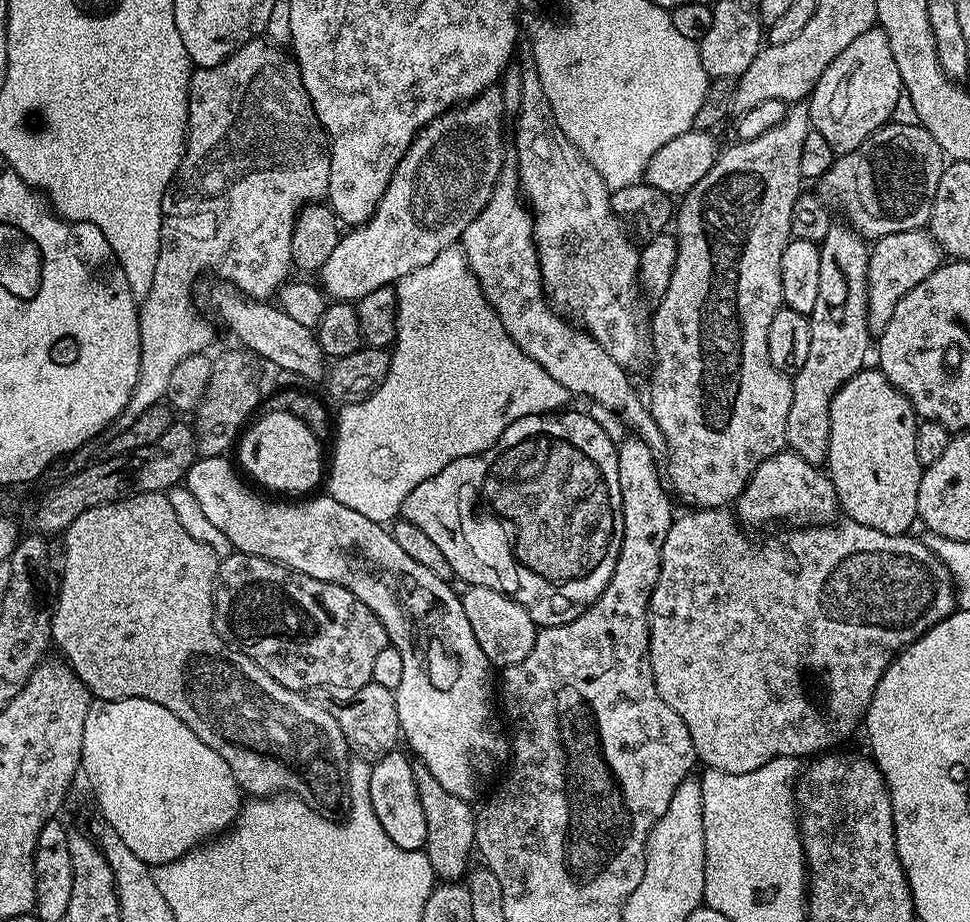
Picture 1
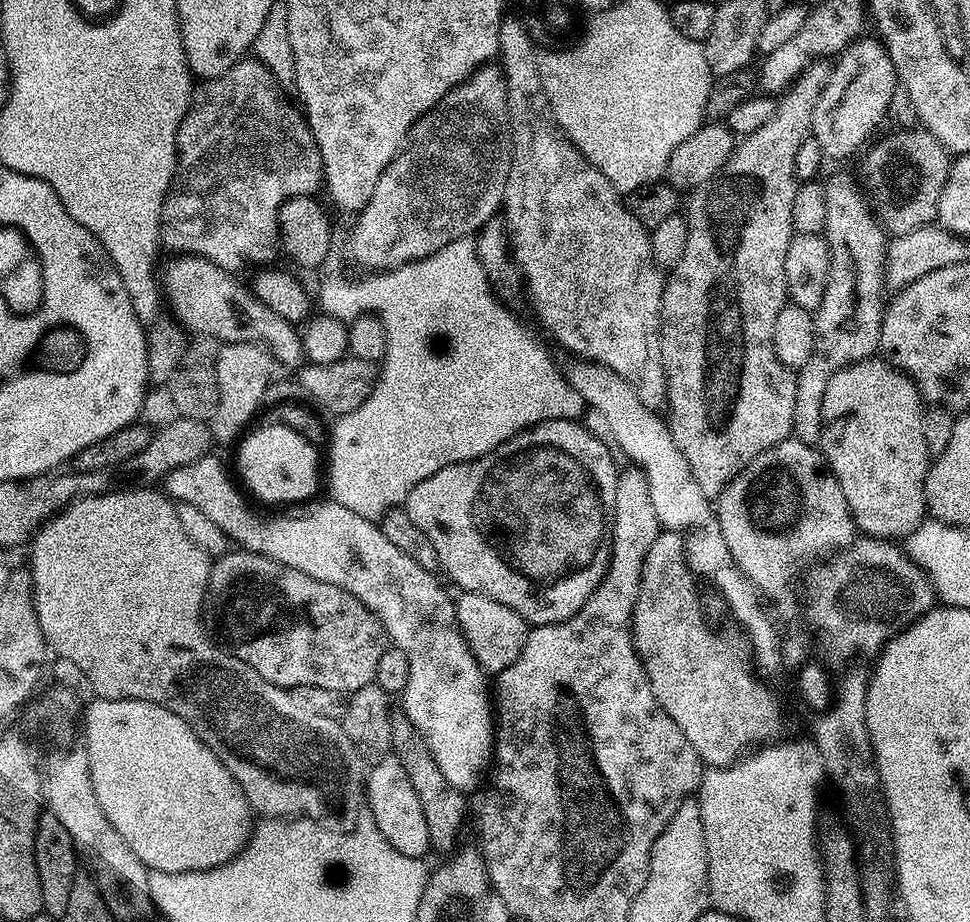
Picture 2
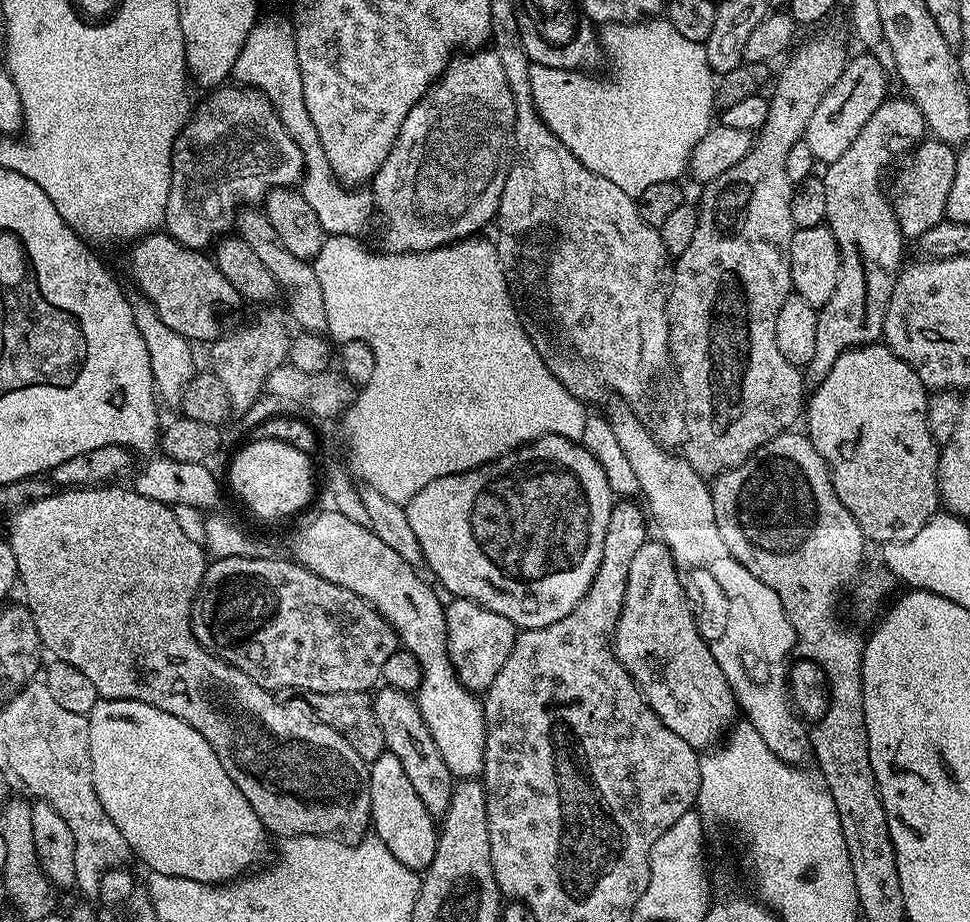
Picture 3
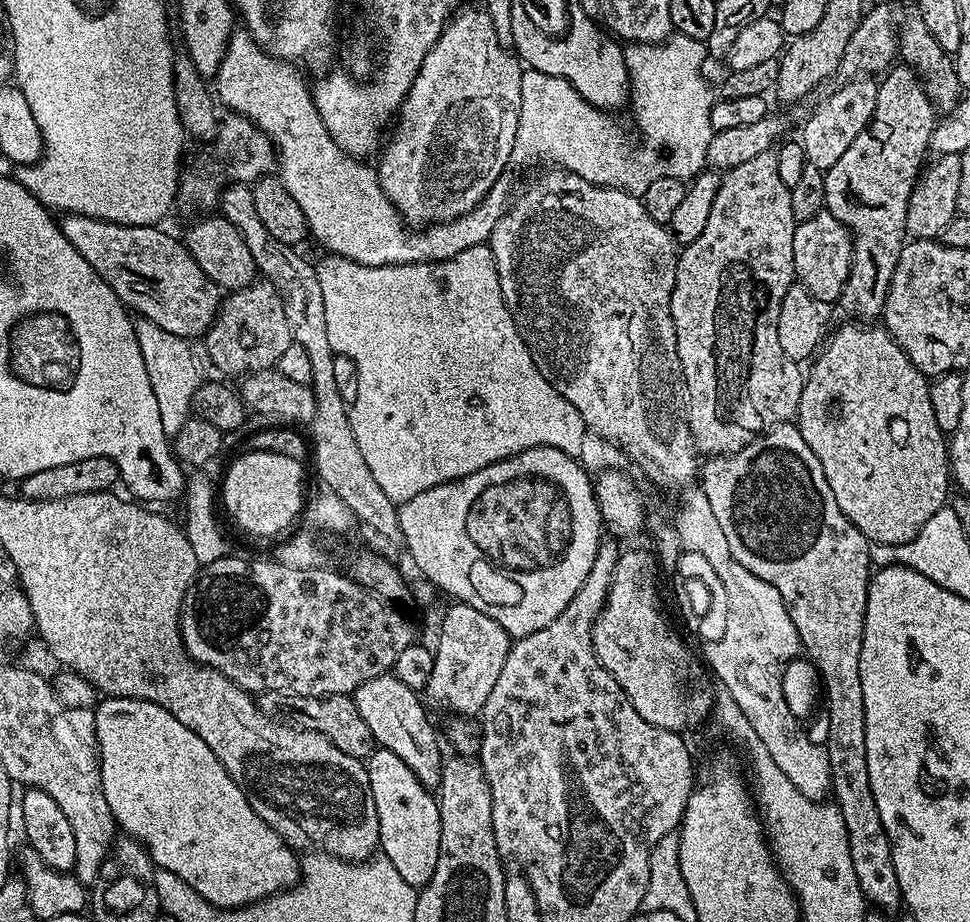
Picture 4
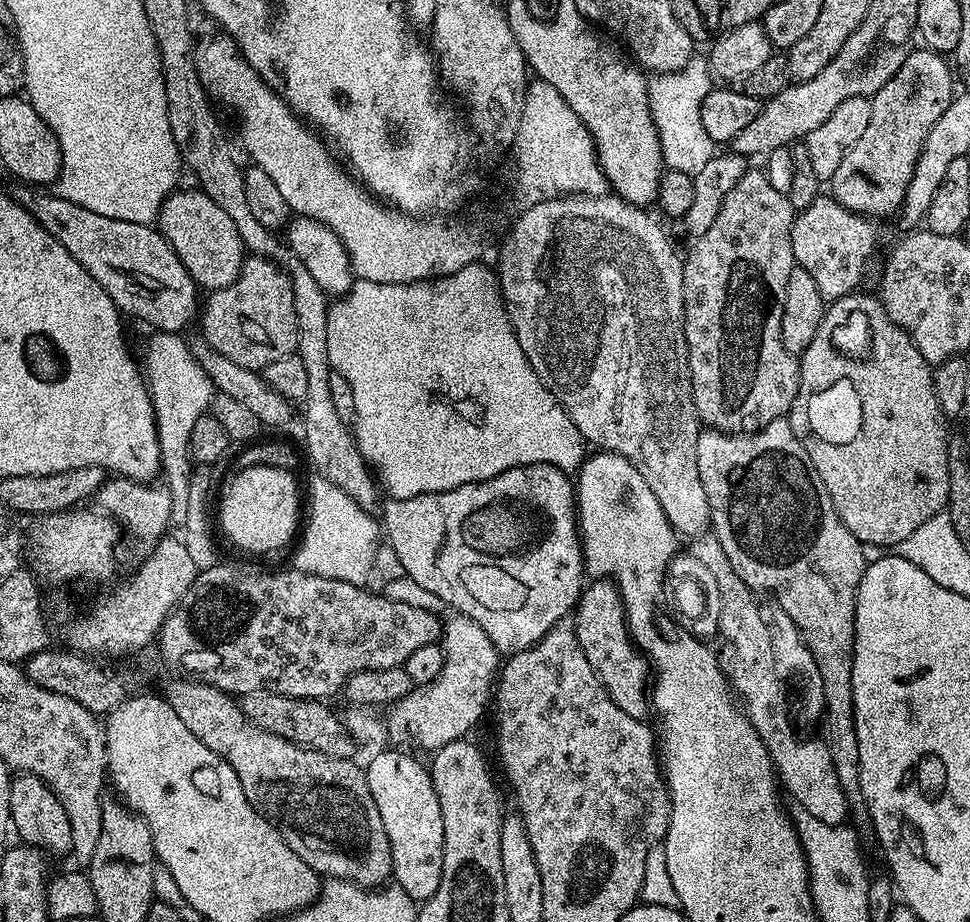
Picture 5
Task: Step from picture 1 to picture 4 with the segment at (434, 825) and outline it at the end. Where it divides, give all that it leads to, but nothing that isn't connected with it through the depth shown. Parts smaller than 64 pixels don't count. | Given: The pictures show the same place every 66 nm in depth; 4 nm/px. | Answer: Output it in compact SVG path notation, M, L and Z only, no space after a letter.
M383 672L378 678L370 678L370 682L362 682L362 686L356 688L354 699L358 714L362 714L362 720L366 722L366 726L370 726L377 745L398 754L398 758L402 758L402 762L406 762L406 766L414 770L414 778L418 778L422 786L436 790L440 787L446 756L445 753L440 753L440 740L428 721L428 714L424 710L425 701L422 696L420 701L418 693L416 688L398 682L392 672Z

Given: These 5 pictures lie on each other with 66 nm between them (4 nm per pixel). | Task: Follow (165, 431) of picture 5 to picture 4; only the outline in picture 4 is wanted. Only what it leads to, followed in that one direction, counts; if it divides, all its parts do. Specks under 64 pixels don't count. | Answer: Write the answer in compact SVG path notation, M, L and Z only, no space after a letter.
M143 318L137 319L134 327L138 346L142 350L142 362L146 362L148 385L154 390L154 399L158 401L162 430L166 430L170 438L175 438L178 430L182 430L182 426L186 426L193 415L194 394L202 383L200 368L196 365L195 354L192 353L193 345L181 336L170 334L170 330L162 330L162 326L154 326L154 322Z

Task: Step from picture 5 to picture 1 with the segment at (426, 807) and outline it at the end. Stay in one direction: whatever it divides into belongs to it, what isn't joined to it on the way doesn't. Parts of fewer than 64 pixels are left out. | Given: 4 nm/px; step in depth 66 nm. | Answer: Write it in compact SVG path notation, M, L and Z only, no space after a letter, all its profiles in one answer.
M391 752L372 764L370 802L374 806L374 814L378 814L378 822L382 822L382 830L386 830L394 846L418 852L426 842L426 814L418 798L418 786L414 786L413 761L407 755L404 757L402 752Z

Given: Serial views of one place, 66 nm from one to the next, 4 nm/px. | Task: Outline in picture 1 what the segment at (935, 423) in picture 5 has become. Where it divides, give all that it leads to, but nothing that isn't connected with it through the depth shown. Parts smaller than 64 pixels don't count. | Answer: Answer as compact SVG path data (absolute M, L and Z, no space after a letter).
M868 366L858 374L854 374L854 378L850 378L846 381L846 383L832 395L832 401L830 402L830 446L828 447L826 471L836 491L836 503L839 511L843 513L847 519L858 522L862 526L870 526L870 530L882 530L882 534L903 536L911 529L908 527L910 527L912 523L915 525L918 520L918 498L916 495L918 494L918 482L920 481L922 471L922 465L918 462L918 446L914 446L918 417L916 411L912 408L912 403L885 378L884 373L875 367L872 368Z

